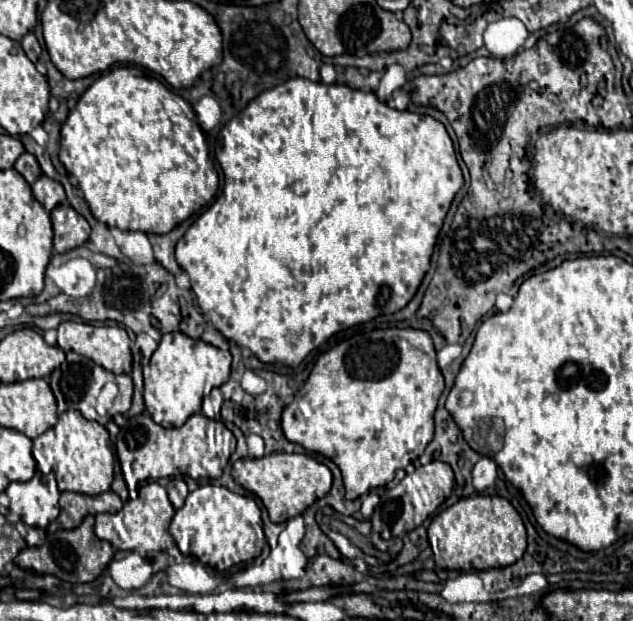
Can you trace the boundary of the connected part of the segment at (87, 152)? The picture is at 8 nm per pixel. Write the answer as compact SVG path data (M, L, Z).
M135 66L113 68L85 90L61 126L59 160L67 172L77 178L79 190L93 216L99 222L121 230L167 234L191 214L205 208L219 188L219 176L209 158L205 133L191 104L167 90L157 78L147 78Z

